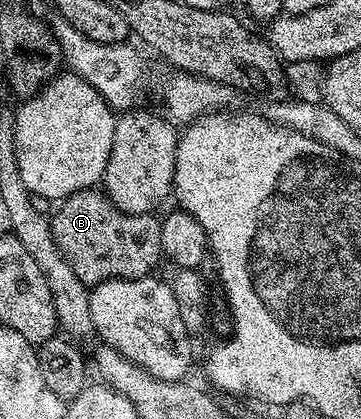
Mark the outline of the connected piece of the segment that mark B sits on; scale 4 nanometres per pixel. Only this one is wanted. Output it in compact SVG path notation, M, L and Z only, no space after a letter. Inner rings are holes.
M98 187L74 192L54 209L51 236L81 282L94 286L106 280L132 280L156 271L163 256L161 220L155 214L125 214Z

